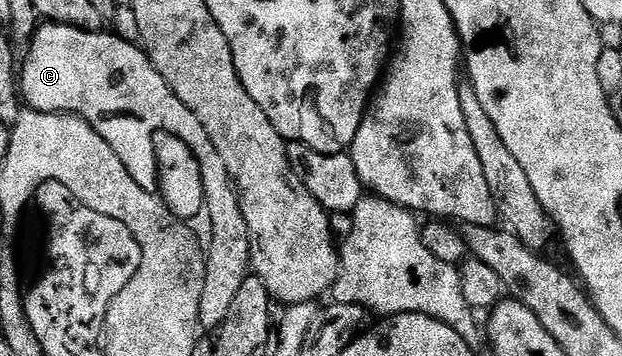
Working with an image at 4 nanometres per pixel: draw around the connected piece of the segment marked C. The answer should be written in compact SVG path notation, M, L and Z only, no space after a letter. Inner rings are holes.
M56 23L42 26L29 45L25 66L19 69L19 92L28 108L82 117L95 132L103 135L108 145L113 146L131 179L150 191L158 188L153 136L159 132L170 133L191 147L203 175L204 208L207 213L209 211L210 225L203 299L199 299L199 325L202 330L220 330L231 311L231 303L235 303L235 294L250 276L251 266L247 223L215 143L211 143L203 123L199 123L197 116L177 98L175 91L171 91L163 75L159 75L144 48L112 32L76 29ZM121 133L126 133L129 141L117 141Z

